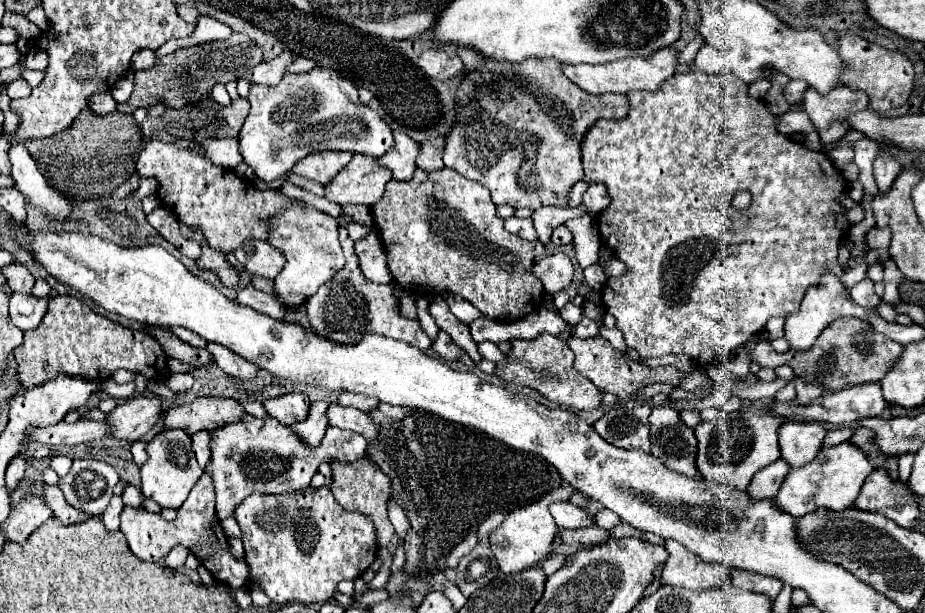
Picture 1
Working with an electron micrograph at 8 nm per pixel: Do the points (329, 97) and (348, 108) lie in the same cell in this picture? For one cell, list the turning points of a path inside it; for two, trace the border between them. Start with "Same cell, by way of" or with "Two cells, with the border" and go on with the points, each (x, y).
Same cell, by way of (340, 102)

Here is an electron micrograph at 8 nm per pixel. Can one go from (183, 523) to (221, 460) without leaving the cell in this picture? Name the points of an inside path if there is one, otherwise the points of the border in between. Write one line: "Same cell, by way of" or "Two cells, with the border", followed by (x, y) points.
Two cells, with the border (211, 474), (214, 485), (216, 516), (220, 520)

